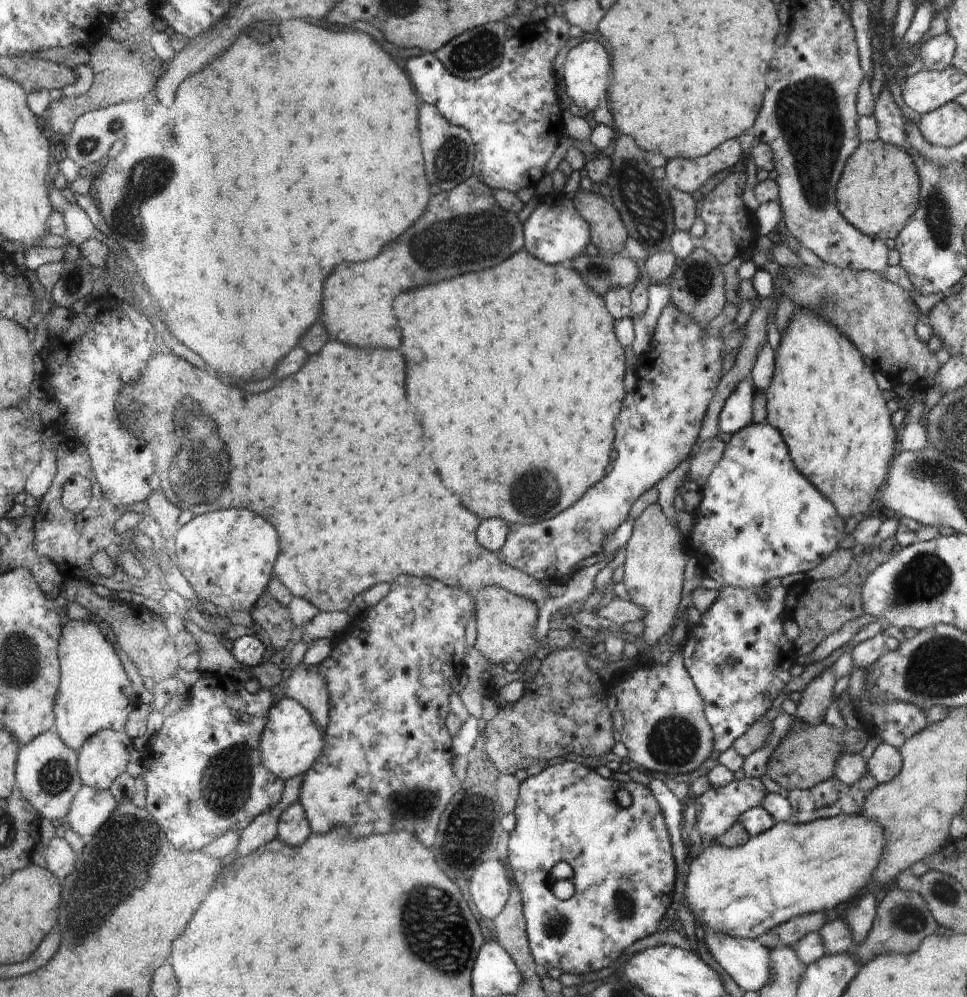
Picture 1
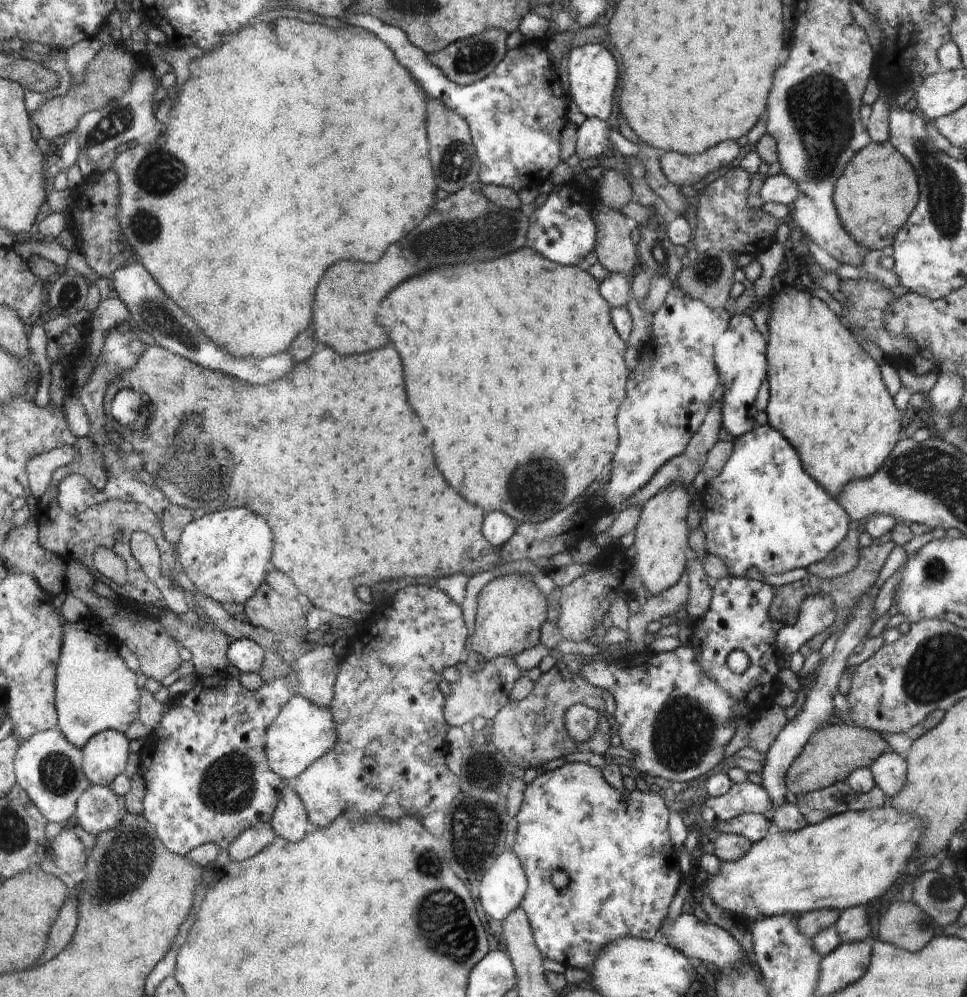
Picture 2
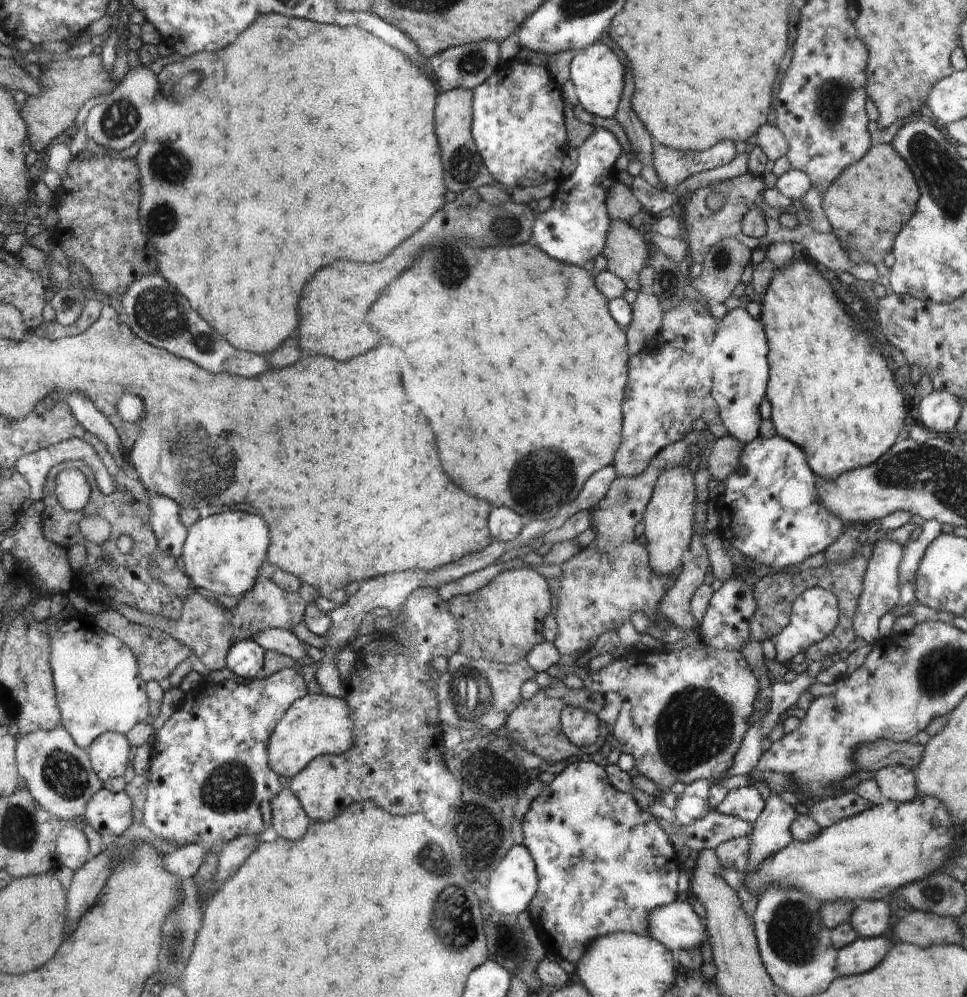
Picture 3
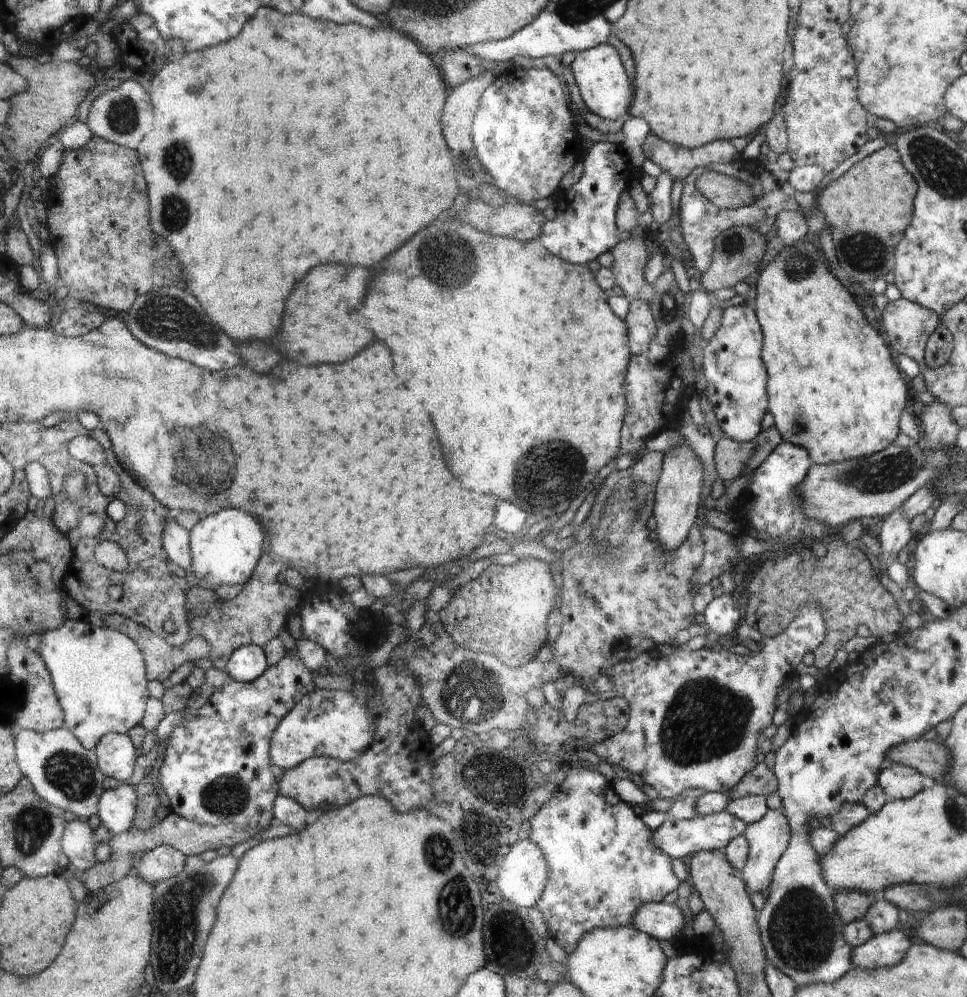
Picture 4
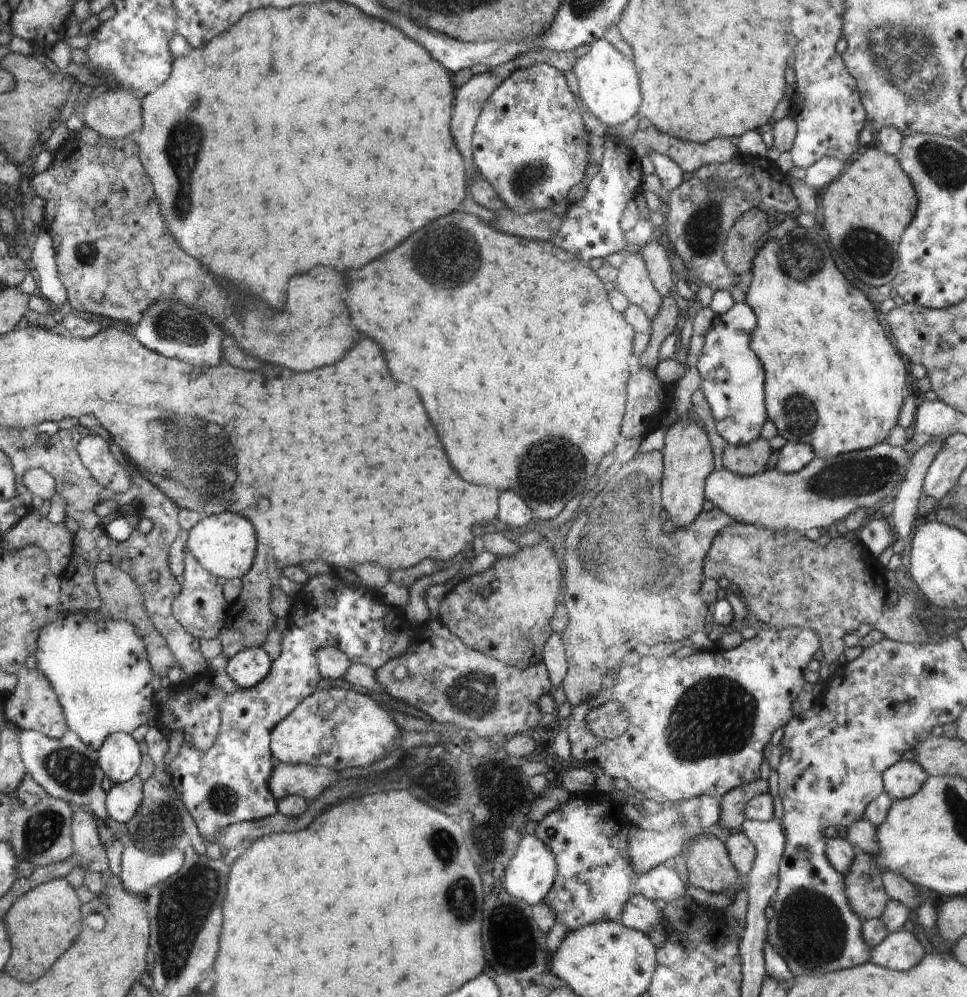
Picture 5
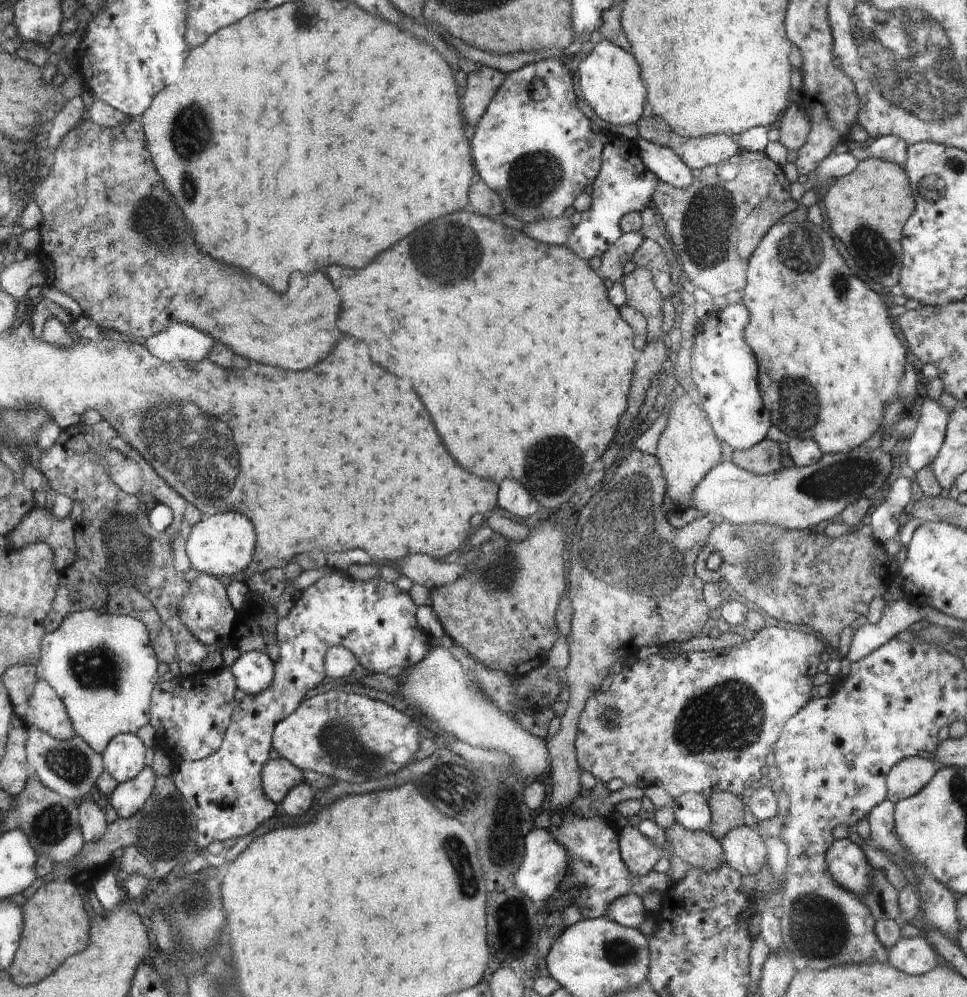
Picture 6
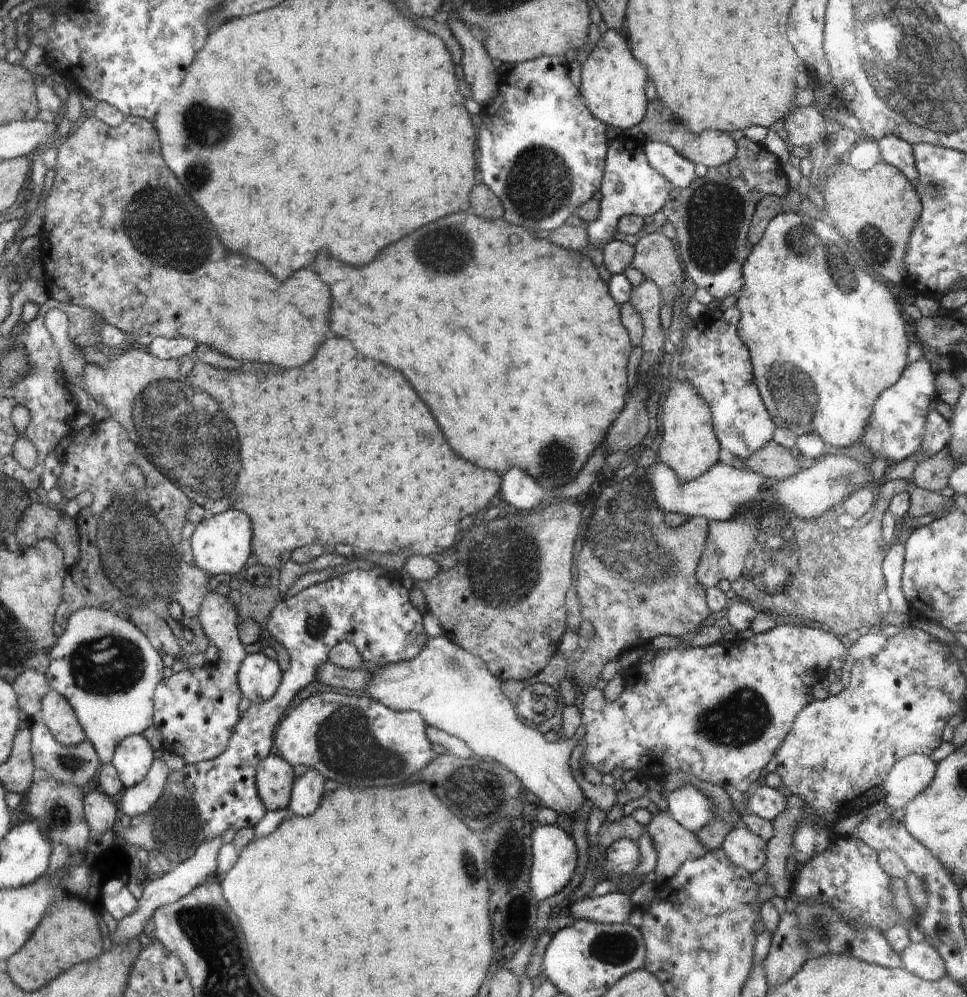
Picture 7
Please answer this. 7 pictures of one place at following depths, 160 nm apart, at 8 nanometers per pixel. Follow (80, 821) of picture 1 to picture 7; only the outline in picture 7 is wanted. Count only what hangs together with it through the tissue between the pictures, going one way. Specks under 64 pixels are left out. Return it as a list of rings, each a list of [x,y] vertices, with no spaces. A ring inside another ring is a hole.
[[[158,758],[142,782],[123,791],[120,801],[123,812],[131,817],[148,812],[160,798],[167,780],[168,766],[163,759]]]

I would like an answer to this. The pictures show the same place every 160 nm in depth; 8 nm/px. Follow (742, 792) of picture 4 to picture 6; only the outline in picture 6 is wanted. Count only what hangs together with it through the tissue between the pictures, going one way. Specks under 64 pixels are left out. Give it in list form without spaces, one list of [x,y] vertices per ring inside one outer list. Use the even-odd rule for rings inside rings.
[[[715,792],[707,799],[712,815],[708,831],[716,840],[722,840],[727,832],[744,824],[746,799],[731,792]]]

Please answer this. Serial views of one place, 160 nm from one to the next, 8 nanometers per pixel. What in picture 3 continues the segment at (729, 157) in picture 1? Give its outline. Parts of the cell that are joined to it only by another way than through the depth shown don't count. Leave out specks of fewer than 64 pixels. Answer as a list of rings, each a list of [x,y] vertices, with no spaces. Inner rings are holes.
[[[729,140],[720,141],[705,151],[679,151],[675,148],[655,143],[656,174],[659,182],[666,186],[678,186],[688,176],[704,170],[712,170],[732,162],[737,156],[735,143]]]

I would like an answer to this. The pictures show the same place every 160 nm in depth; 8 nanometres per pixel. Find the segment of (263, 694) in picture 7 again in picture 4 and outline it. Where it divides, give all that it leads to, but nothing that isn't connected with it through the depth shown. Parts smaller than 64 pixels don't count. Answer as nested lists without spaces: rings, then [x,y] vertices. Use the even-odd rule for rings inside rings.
[[[244,645],[230,655],[225,671],[234,680],[252,683],[262,676],[268,667],[261,646]]]

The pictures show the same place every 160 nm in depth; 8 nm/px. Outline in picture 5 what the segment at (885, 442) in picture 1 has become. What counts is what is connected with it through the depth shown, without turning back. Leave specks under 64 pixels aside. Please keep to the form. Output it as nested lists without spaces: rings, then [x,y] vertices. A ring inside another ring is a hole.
[[[818,222],[812,228],[804,228],[796,225],[788,234],[782,238],[772,239],[758,249],[757,255],[753,258],[750,273],[752,279],[745,293],[745,301],[756,313],[757,323],[751,332],[750,348],[760,359],[765,372],[765,407],[768,419],[776,425],[777,431],[787,442],[810,444],[815,456],[827,459],[850,451],[867,449],[886,439],[890,430],[897,424],[898,415],[903,402],[906,401],[908,378],[907,366],[901,358],[899,350],[892,345],[890,338],[886,336],[884,328],[880,325],[874,304],[864,295],[864,292],[850,283],[844,274],[836,267],[832,259],[830,245],[826,237],[824,224]]]

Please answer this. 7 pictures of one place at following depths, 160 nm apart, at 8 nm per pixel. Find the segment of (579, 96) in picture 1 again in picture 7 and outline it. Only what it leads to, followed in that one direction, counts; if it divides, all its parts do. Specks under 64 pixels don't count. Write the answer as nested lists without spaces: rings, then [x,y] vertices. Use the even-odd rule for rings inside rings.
[[[608,29],[589,52],[581,70],[580,92],[588,108],[604,124],[626,130],[640,124],[646,118],[649,100],[644,84],[648,80],[646,66],[630,54],[626,40],[618,31]]]

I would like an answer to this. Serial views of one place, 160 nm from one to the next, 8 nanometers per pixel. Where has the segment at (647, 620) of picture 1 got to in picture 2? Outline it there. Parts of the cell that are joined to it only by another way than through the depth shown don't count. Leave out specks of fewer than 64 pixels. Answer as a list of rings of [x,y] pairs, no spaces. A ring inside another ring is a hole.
[[[672,483],[666,490],[660,491],[654,498],[647,500],[640,511],[639,521],[635,528],[633,544],[633,571],[641,576],[648,592],[659,595],[678,583],[684,572],[684,556],[688,548],[688,526],[686,516],[690,508],[690,496],[686,487]]]

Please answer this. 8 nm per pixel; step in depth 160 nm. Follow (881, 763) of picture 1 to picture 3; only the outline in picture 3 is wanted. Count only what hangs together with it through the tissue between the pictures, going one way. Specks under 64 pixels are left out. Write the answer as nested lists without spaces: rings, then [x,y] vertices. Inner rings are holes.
[[[890,765],[876,772],[875,781],[888,801],[905,803],[917,798],[915,774],[904,765]]]

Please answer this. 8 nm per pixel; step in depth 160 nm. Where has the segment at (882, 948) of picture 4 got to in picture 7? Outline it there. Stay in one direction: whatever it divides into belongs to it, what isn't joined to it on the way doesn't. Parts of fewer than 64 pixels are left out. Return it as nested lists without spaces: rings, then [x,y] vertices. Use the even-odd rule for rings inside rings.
[[[911,942],[902,953],[902,968],[927,981],[937,981],[947,976],[944,961],[938,951],[927,943]]]

